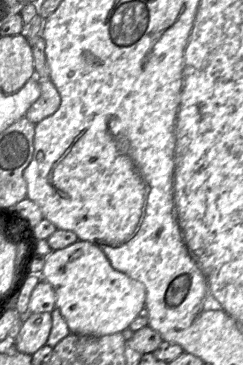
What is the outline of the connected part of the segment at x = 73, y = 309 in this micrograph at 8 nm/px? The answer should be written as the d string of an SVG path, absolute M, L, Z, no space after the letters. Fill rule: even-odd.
M77 240L66 248L50 252L45 258L40 281L45 281L52 286L56 295L56 308L60 310L70 333L104 336L122 332L144 309L145 288L143 284L113 269L103 251L87 241Z

